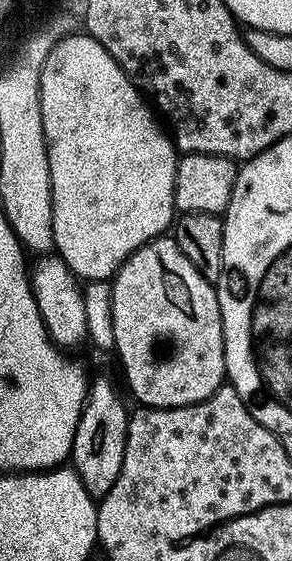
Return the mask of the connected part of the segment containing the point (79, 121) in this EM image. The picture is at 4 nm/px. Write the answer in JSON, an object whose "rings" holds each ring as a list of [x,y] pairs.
{"rings":[[[76,32],[70,34],[68,38],[61,39],[53,48],[53,52],[49,52],[39,79],[41,80],[39,89],[41,120],[47,141],[49,172],[51,173],[54,249],[59,257],[65,260],[65,264],[73,271],[76,278],[87,282],[101,282],[110,279],[134,250],[168,233],[177,214],[175,209],[175,164],[177,161],[175,143],[165,133],[164,127],[162,125],[159,127],[155,123],[156,115],[152,107],[145,101],[144,95],[136,90],[130,78],[127,77],[127,73],[115,63],[113,56],[109,56],[109,52],[105,52],[103,45],[86,32]]]}

